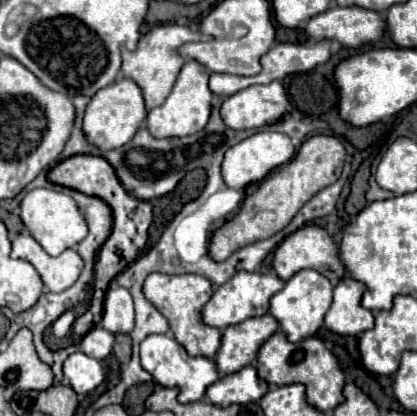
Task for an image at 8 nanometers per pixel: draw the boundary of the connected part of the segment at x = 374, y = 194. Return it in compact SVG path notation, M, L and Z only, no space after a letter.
M372 177L372 179L370 179L370 189L366 191L366 201L372 203L372 201L380 201L380 199L390 199L390 197L392 197L392 193L380 189L380 187L376 185L376 181L374 181L374 177Z

